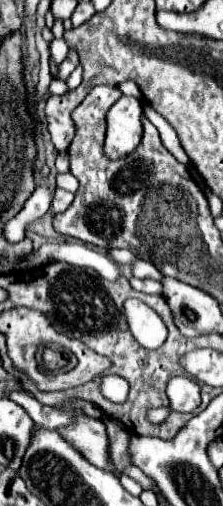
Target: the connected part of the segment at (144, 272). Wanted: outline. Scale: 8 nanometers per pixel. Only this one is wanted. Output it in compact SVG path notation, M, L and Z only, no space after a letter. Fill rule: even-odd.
M137 259L137 261L133 263L133 275L135 275L137 279L163 281L163 275L161 275L155 267L151 267L151 263L147 263L147 261L143 261L143 259Z

